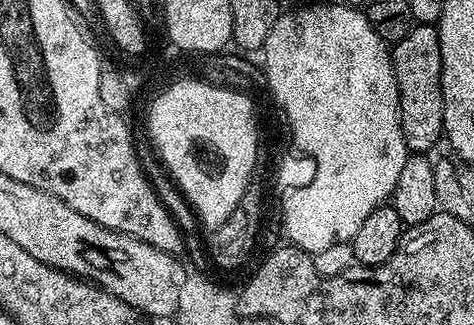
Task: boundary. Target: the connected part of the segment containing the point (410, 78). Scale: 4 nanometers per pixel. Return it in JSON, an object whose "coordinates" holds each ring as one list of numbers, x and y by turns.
{"coordinates":[[414,25,398,43,392,44,395,81,399,89,401,128,405,144,413,153,429,153,437,142,442,142,443,89,441,88,441,46,436,26]]}

